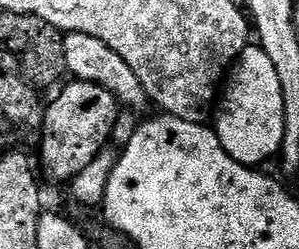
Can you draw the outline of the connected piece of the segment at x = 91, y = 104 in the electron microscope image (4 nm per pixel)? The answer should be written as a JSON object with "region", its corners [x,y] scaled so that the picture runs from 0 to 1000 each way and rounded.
{"region":[[[258,313],[184,394],[164,406],[134,502],[140,526],[140,659],[181,723],[237,731],[308,643],[341,614],[368,574],[381,494],[395,482],[395,398],[348,345]]]}

